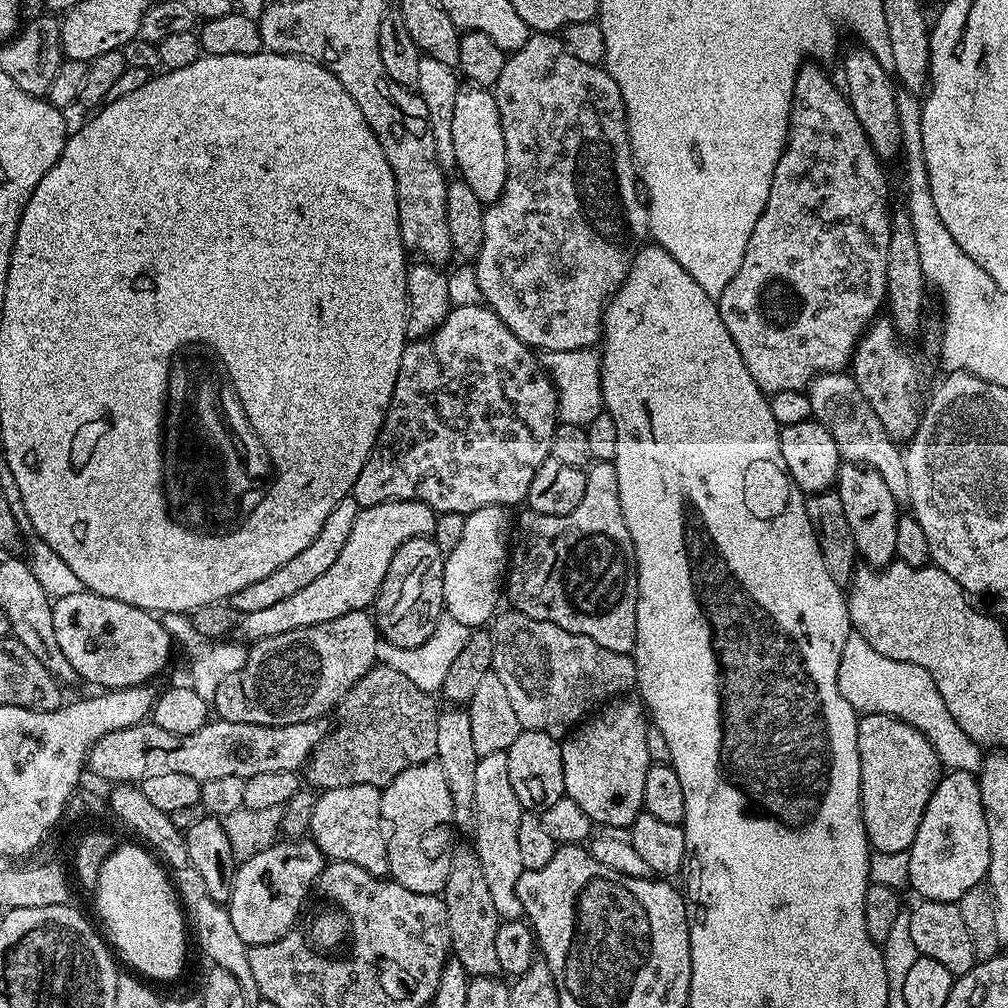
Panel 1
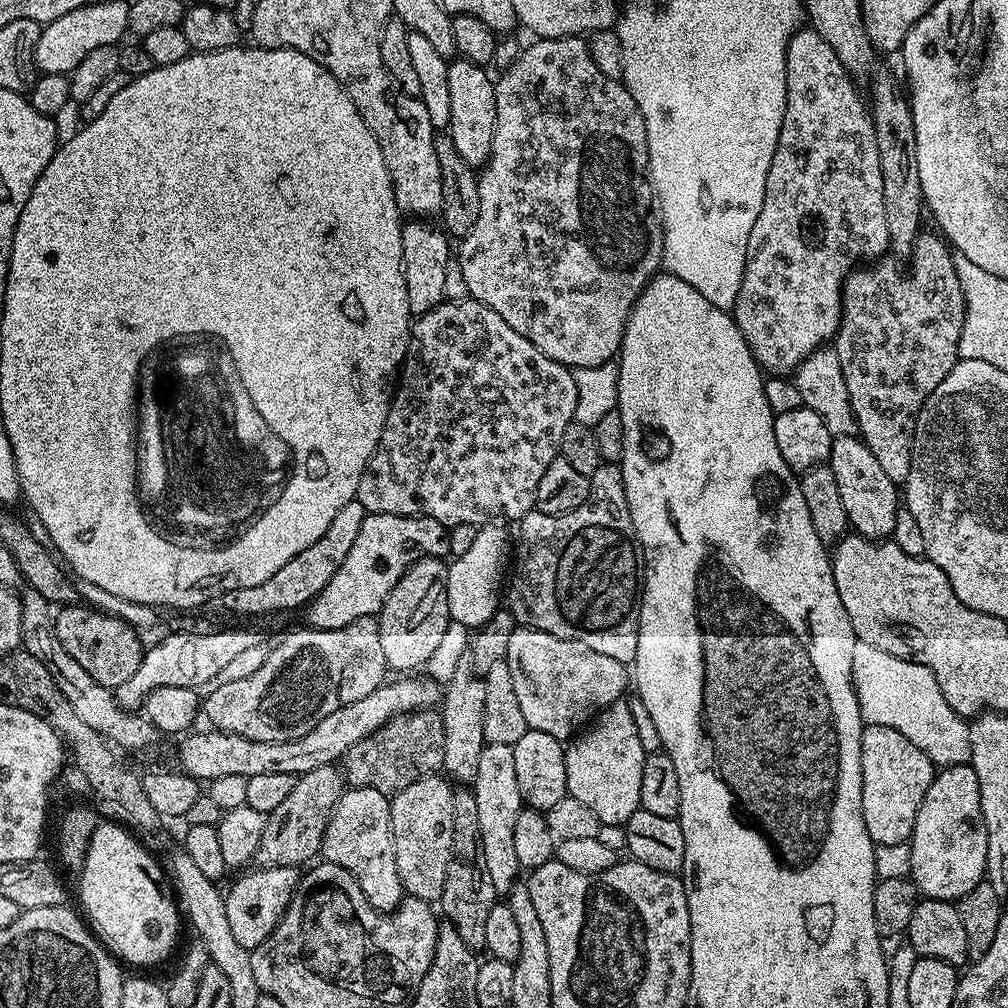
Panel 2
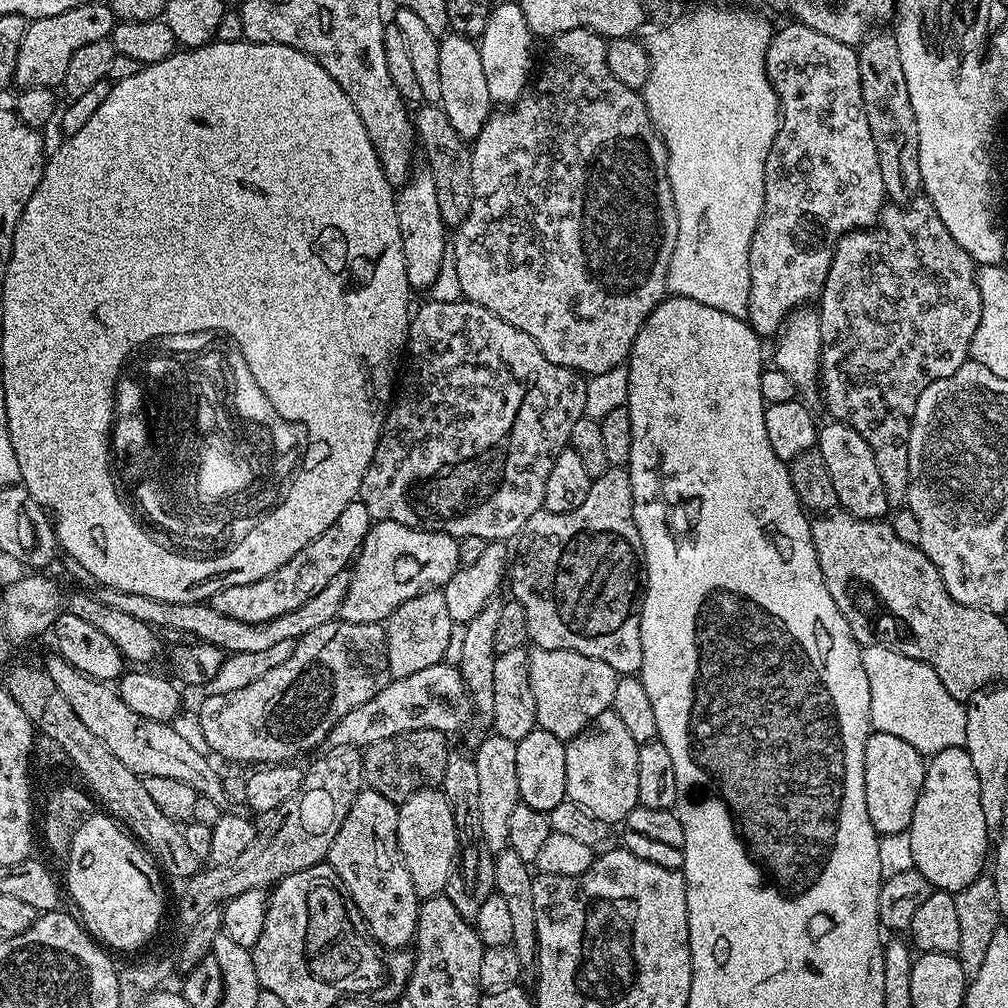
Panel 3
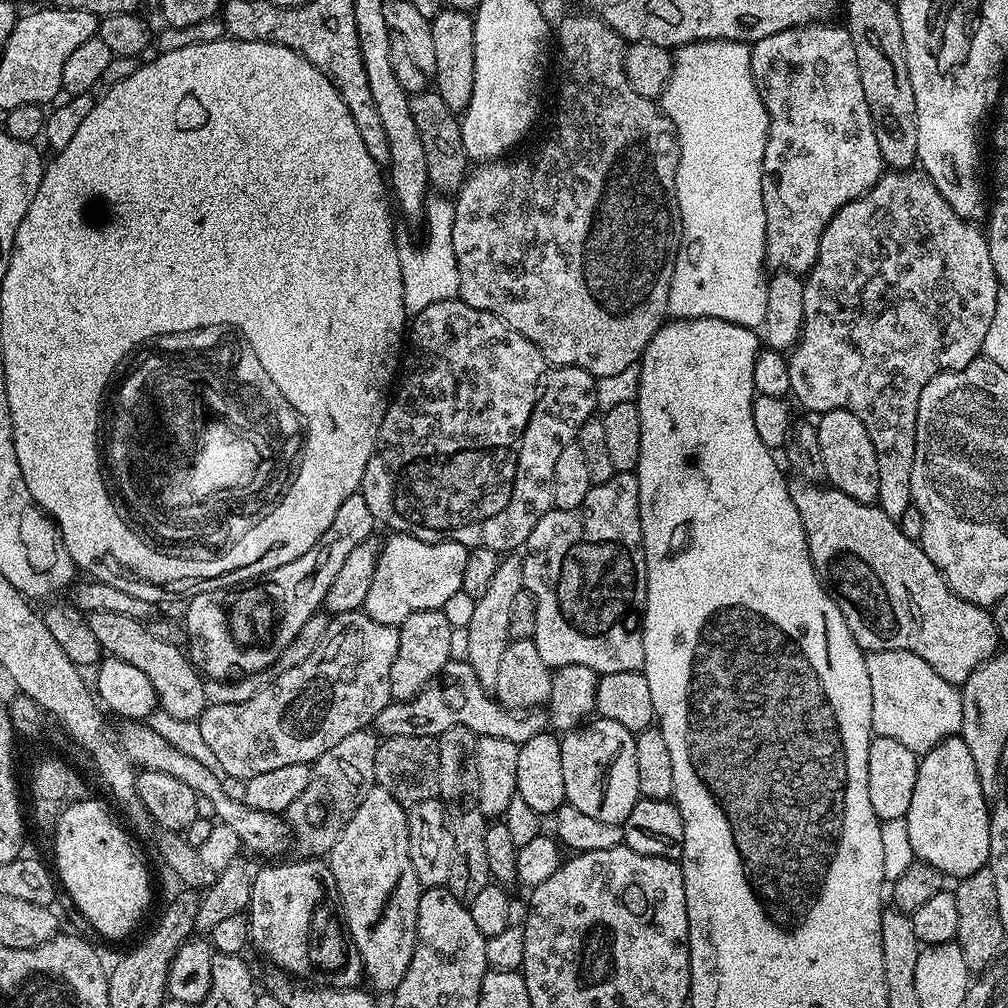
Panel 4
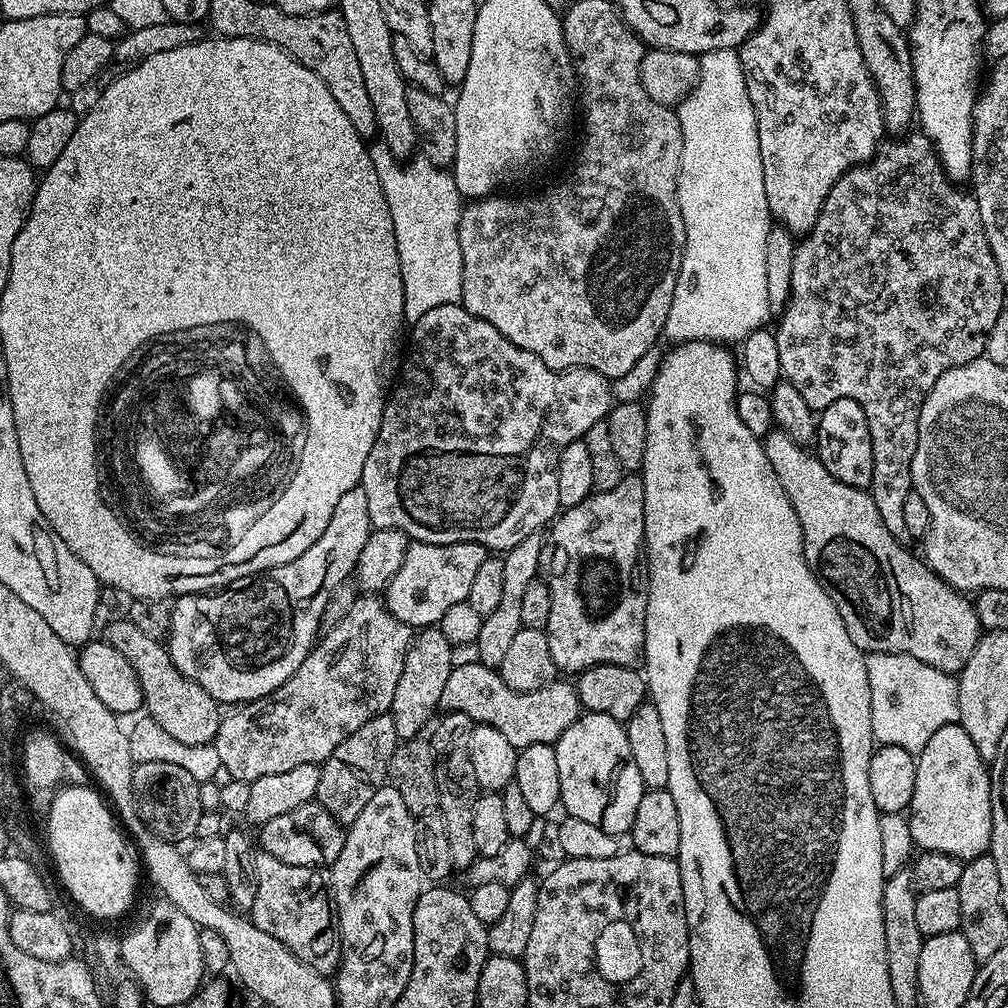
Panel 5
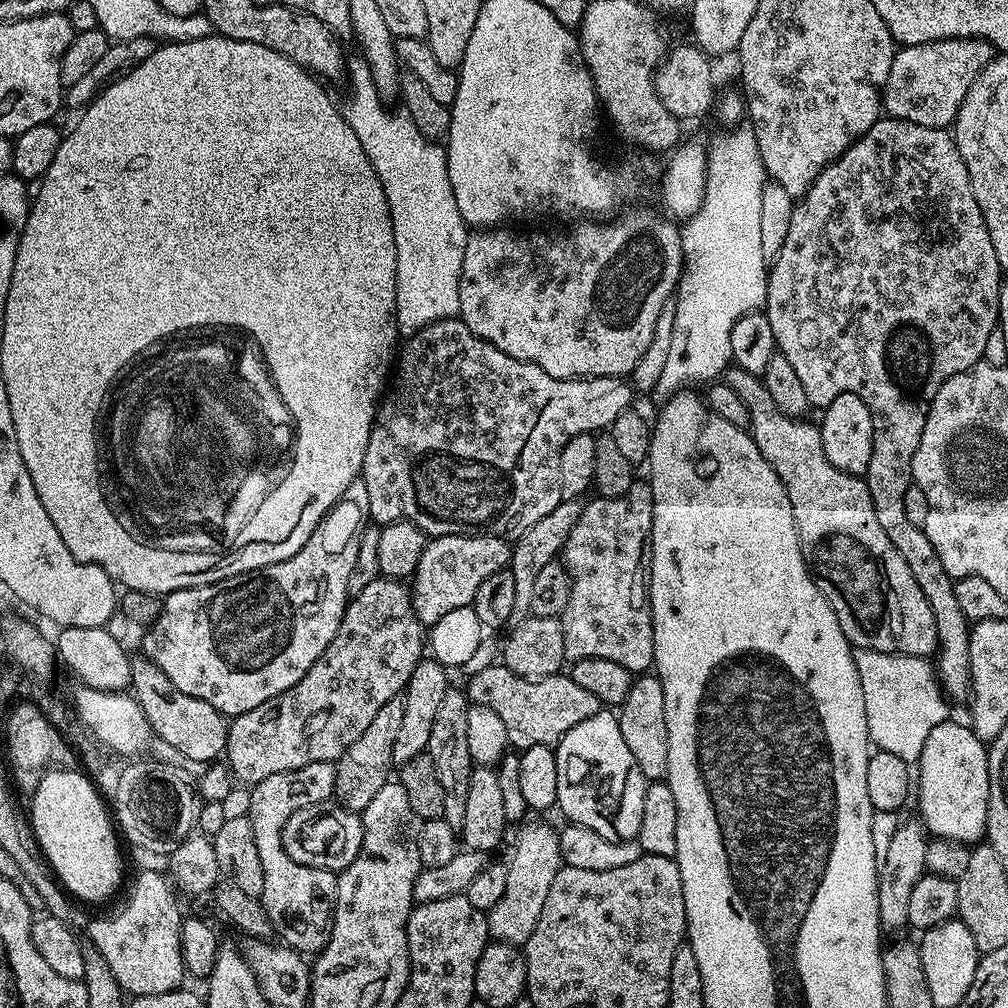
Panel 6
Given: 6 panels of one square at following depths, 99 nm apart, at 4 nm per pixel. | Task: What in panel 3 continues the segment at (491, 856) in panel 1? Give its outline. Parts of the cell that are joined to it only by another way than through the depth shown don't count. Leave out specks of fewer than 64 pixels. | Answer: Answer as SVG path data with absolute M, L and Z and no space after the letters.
M495 734L485 735L484 740L474 750L474 759L478 766L479 813L482 818L484 845L495 854L508 847L510 838L510 814L514 806L521 804L518 790L518 754L516 741Z

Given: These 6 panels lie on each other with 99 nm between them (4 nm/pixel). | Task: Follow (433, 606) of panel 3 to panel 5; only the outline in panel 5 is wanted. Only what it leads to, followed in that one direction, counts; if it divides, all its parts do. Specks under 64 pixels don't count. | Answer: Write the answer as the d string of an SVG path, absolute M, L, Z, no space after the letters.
M436 626L419 629L413 635L406 662L402 666L402 678L398 678L398 686L394 689L394 702L390 709L390 715L396 723L396 735L401 741L417 739L423 733L420 731L424 727L427 729L430 721L437 715L442 689L446 687L446 678L450 678L453 669L450 662L452 646Z

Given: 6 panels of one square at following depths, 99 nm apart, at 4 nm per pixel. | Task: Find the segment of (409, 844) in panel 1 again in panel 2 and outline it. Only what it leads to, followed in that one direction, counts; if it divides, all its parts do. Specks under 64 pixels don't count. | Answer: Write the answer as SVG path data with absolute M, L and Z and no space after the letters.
M433 774L422 777L418 782L410 782L410 786L406 786L406 790L395 793L390 800L390 822L392 823L392 853L398 862L398 878L402 882L405 893L407 895L418 898L419 900L426 900L429 902L439 901L442 894L442 886L446 882L446 870L450 862L450 854L452 853L452 839L454 838L454 798L452 793L454 791L453 785L449 783L443 775Z

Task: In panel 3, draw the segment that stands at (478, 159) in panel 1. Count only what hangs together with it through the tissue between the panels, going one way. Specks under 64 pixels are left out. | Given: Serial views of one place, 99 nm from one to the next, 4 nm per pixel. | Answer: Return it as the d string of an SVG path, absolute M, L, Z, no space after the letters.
M449 34L439 37L438 75L442 90L438 101L440 109L450 118L454 130L464 140L475 141L478 134L482 134L482 126L486 126L489 116L494 112L494 105L490 98L490 90L486 90L486 73L482 70L480 46L477 41Z

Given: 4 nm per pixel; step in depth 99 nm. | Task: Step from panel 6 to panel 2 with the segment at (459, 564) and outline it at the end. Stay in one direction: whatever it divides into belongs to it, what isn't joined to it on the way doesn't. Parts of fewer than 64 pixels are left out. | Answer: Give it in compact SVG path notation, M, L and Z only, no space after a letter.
M398 514L365 515L358 539L342 566L338 566L338 574L326 582L326 586L307 605L307 627L318 630L338 630L342 626L350 626L358 618L376 616L386 602L390 590L402 578L402 574L421 556L449 555L449 529L442 522L434 522L434 518L425 516L399 516Z

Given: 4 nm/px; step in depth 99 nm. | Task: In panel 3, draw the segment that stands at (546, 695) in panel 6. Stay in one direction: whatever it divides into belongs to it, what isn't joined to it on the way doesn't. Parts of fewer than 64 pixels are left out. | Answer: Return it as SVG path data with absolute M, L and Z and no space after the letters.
M439 663L426 666L426 670L418 670L418 674L410 674L406 678L389 679L388 685L370 702L364 702L346 718L342 718L330 730L327 743L333 748L365 749L374 742L382 742L386 738L401 736L414 730L438 730L445 734L453 734L471 721L474 713L472 699L468 696L468 688L462 682L459 667Z

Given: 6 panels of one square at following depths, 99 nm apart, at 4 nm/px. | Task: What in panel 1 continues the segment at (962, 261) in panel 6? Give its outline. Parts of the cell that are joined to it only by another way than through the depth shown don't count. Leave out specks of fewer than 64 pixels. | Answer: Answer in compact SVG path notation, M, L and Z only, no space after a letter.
M891 319L873 320L854 350L850 375L858 382L858 390L862 390L862 398L866 398L870 406L874 406L874 414L878 414L878 422L886 426L886 434L890 434L890 438L897 442L907 442L914 438L920 425L920 413L924 411L926 403L926 388L924 392L924 372L920 369L919 358L899 339L903 340L892 325Z

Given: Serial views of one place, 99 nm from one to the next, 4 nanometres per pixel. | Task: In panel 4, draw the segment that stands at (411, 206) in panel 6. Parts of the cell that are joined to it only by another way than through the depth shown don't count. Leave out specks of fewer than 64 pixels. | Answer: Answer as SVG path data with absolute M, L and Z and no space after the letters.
M436 194L425 203L422 225L424 241L420 245L401 239L400 265L402 266L402 290L405 313L415 314L434 306L434 302L454 300L460 294L458 262L454 258L454 203L447 195Z

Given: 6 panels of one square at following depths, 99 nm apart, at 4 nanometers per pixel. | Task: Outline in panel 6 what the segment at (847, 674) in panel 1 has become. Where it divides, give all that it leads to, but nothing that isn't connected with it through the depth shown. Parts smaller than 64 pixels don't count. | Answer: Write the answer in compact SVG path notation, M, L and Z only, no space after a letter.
M856 648L858 678L862 678L862 698L866 698L868 739L881 752L898 754L902 762L915 765L934 726L949 719L950 707L940 686L938 672L922 656L898 656L895 652L875 652Z

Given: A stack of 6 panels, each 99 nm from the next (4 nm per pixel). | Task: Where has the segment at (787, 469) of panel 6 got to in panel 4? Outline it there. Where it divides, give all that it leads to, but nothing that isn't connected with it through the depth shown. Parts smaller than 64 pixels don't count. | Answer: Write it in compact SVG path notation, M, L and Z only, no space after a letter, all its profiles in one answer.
M799 478L789 483L790 498L802 526L806 530L808 553L812 559L818 578L824 583L824 589L834 598L850 634L865 653L902 650L918 654L946 682L962 686L982 662L986 662L1001 647L1000 635L996 633L996 624L987 607L966 602L954 595L942 573L920 547L917 541L902 534L899 523L890 519L876 504L854 502L850 494L842 494L831 486L821 486Z

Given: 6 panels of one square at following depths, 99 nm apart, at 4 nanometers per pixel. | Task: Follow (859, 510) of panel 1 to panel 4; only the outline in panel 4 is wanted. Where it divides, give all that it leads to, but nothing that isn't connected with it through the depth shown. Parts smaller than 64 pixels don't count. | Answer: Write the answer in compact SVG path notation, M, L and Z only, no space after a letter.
M830 410L823 413L815 421L818 434L818 446L822 446L822 462L826 462L824 471L827 483L836 488L842 494L850 494L854 502L863 504L876 504L878 498L878 462L874 454L874 442L870 442L870 434L866 434L866 426L850 410Z

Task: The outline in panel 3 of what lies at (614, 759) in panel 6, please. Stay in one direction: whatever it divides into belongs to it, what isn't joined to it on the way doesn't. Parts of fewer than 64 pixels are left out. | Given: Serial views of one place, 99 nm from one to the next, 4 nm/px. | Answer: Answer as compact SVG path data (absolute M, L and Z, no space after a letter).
M614 711L598 714L588 727L583 728L573 739L565 743L566 750L566 790L567 799L578 802L578 806L586 806L594 818L602 818L610 826L619 825L640 802L638 798L638 750L640 745L630 738L622 718Z

